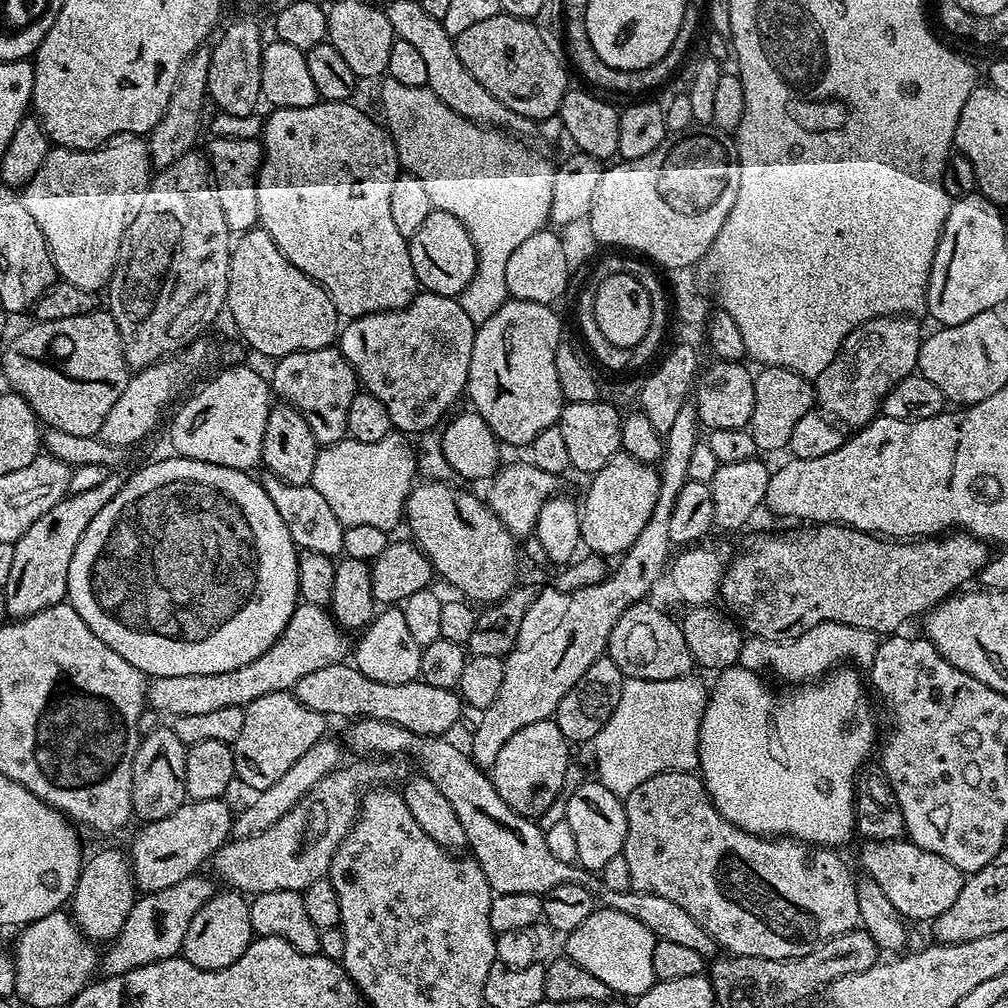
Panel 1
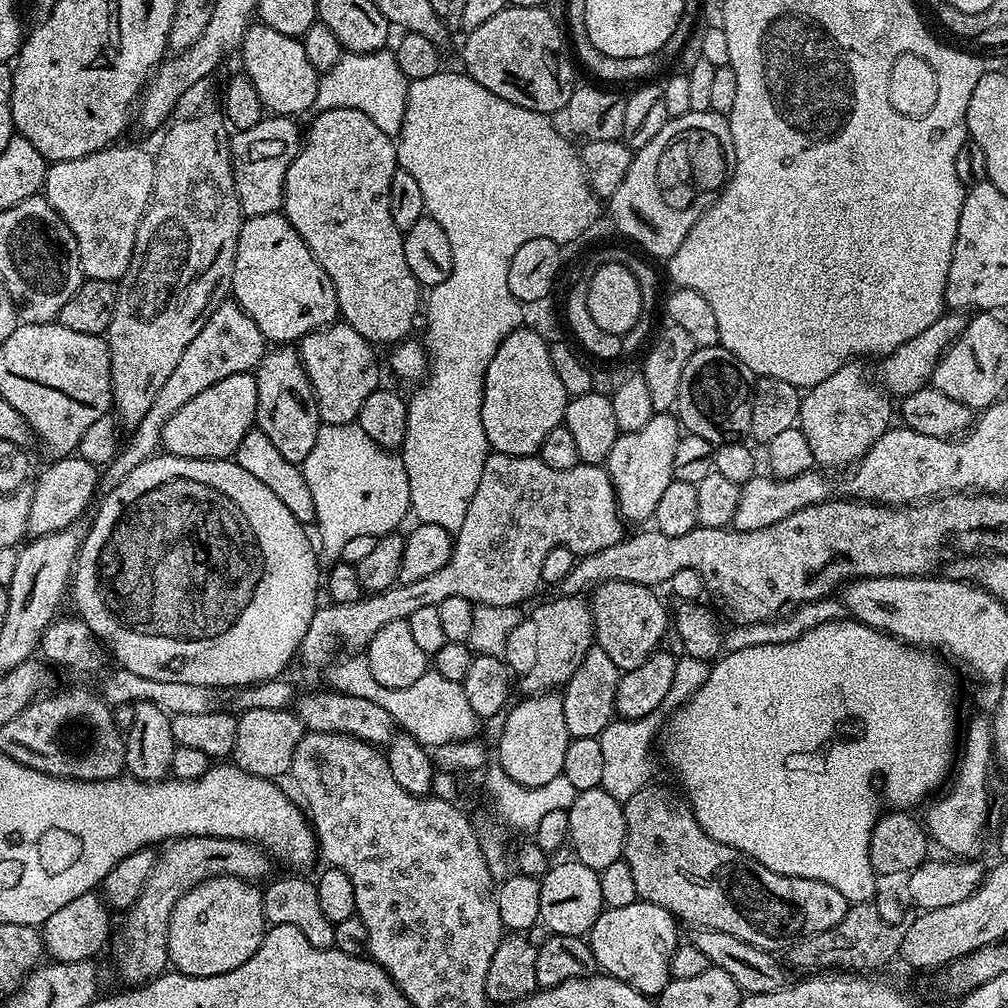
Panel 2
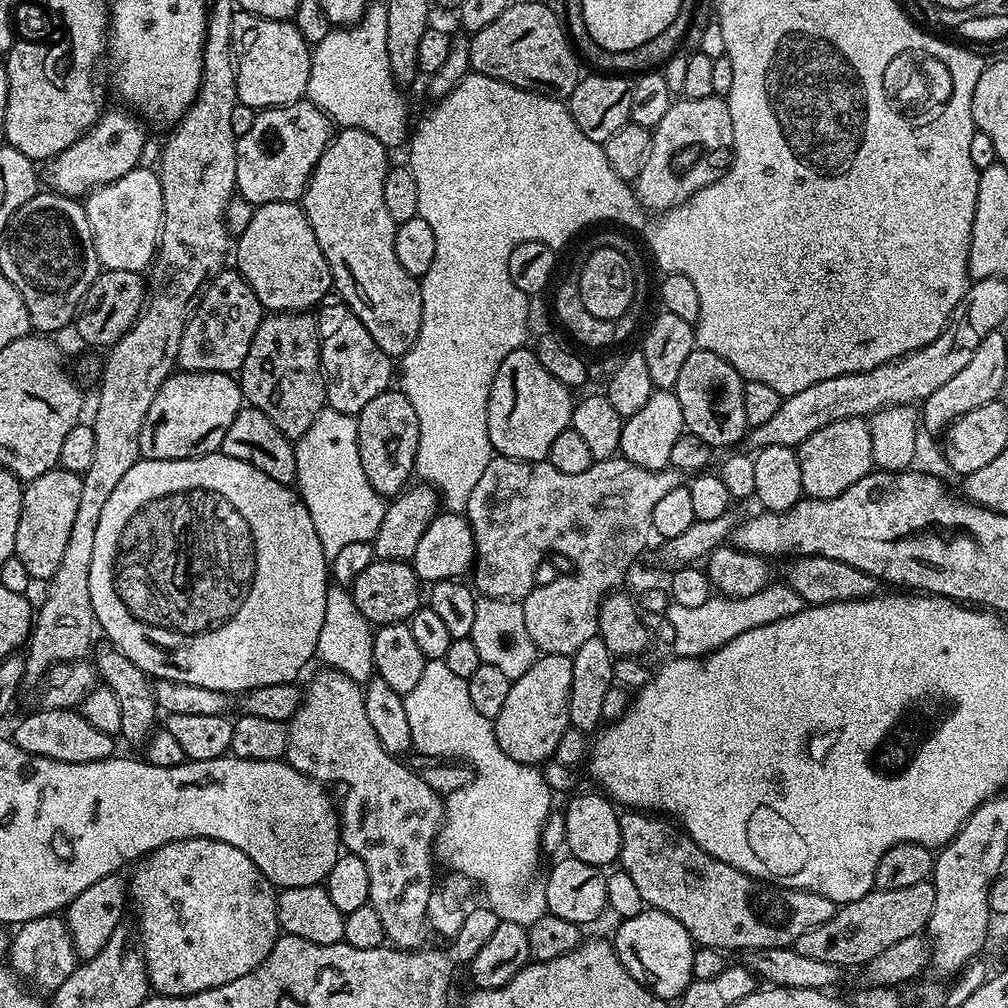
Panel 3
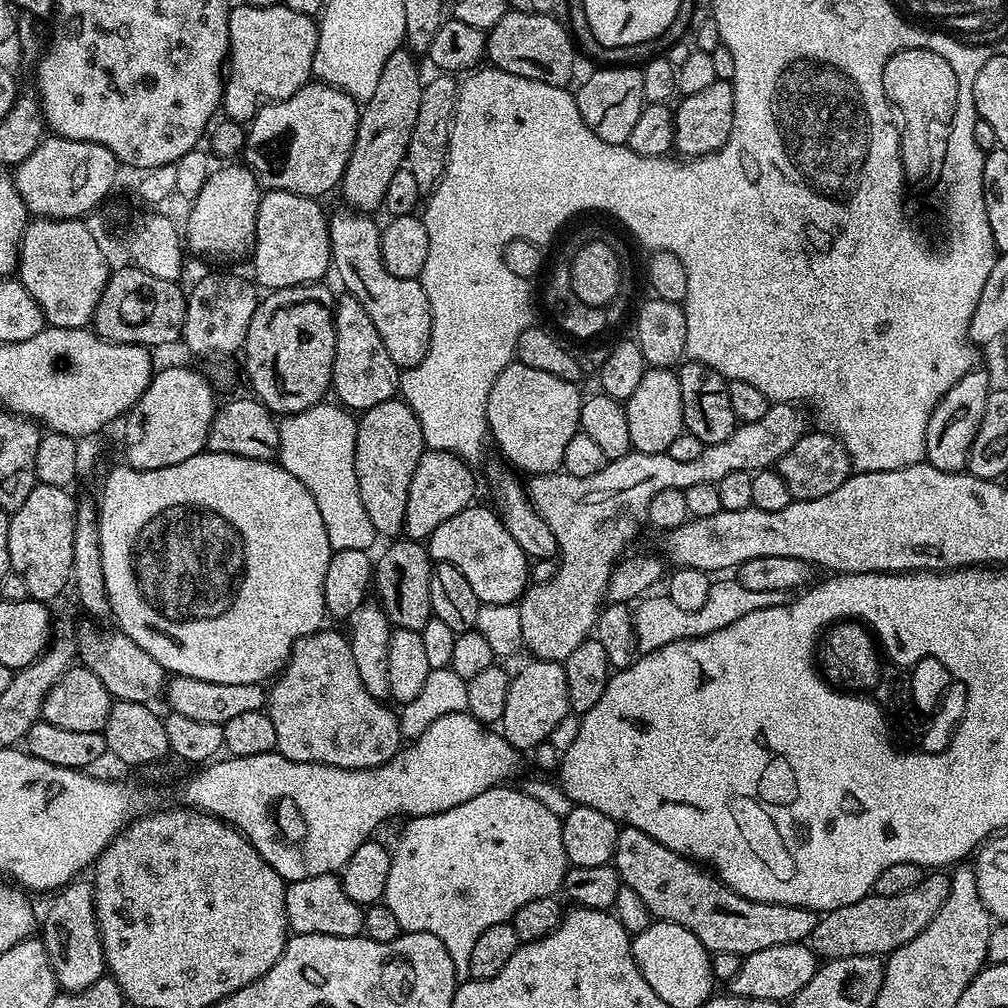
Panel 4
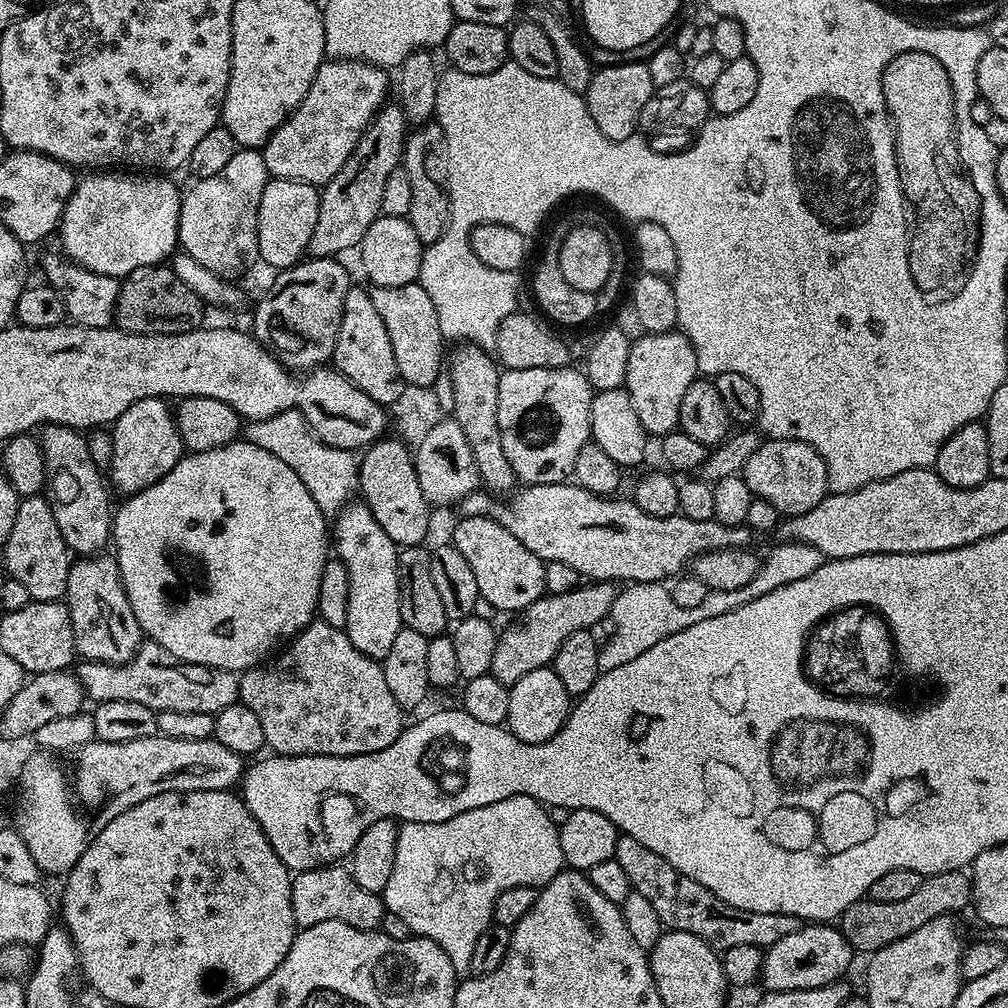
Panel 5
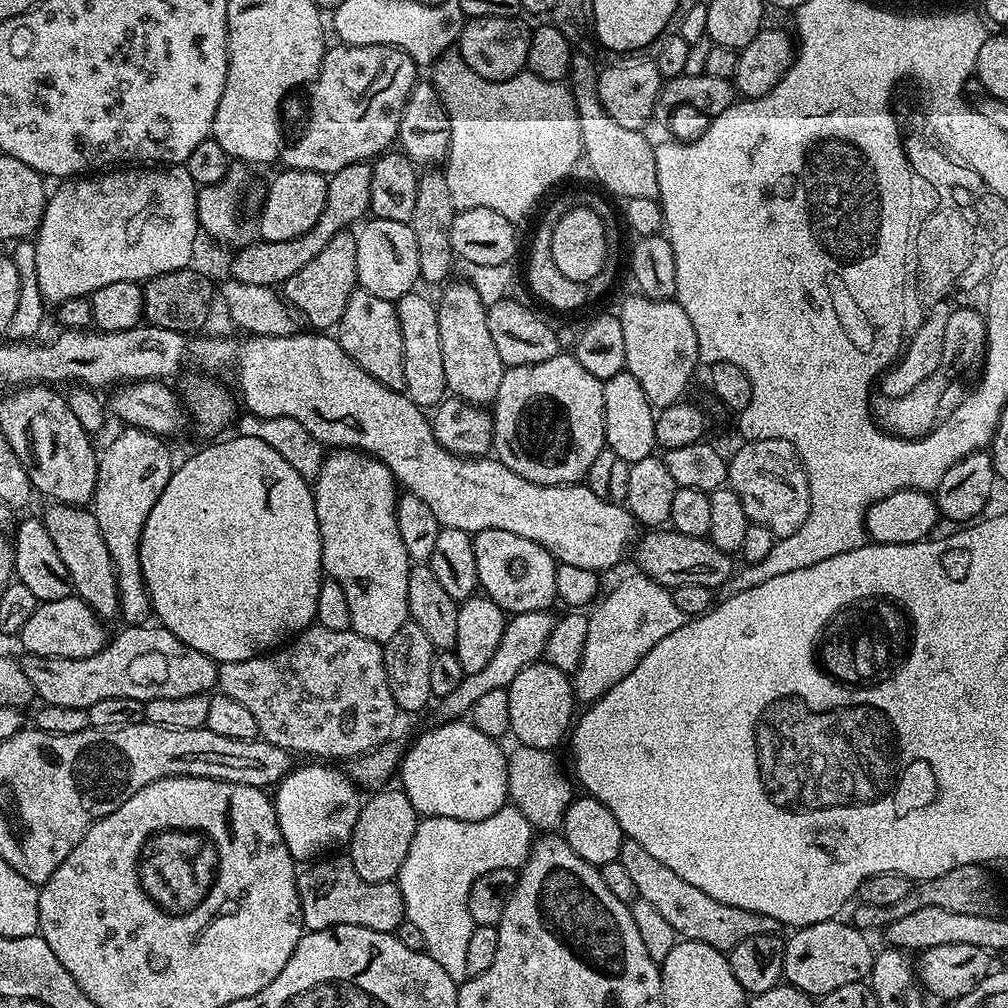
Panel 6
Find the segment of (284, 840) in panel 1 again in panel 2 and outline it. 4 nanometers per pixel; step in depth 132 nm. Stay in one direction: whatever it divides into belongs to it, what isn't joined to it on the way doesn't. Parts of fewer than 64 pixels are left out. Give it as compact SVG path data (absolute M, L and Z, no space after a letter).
M182 836L179 840L171 841L164 850L164 853L161 851L157 855L154 870L138 902L134 902L123 913L124 921L121 924L119 921L110 940L112 960L128 986L147 984L156 976L163 976L169 967L170 914L174 914L174 906L178 906L178 898L182 898L182 894L215 876L233 876L239 880L260 882L268 872L270 861L269 853L251 840L231 840L217 836Z

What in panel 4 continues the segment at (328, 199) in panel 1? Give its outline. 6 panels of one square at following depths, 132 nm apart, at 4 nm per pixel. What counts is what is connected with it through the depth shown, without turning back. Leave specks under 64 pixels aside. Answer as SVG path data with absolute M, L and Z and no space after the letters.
M343 210L328 221L328 237L332 240L332 264L334 272L340 275L340 280L345 284L347 291L355 300L362 302L366 314L374 322L378 334L382 334L382 342L390 354L390 358L396 367L403 370L412 368L420 362L428 352L428 343L432 337L432 308L428 305L428 296L424 292L419 279L407 280L398 278L386 270L382 262L382 250L380 249L381 225L372 221L373 217L361 214L356 210Z

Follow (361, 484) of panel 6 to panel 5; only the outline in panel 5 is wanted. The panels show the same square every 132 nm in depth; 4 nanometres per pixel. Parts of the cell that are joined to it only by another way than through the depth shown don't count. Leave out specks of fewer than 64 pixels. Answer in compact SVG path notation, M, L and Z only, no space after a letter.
M349 502L345 504L340 515L334 520L334 552L339 560L346 566L346 570L350 574L350 606L346 606L346 626L344 632L350 638L350 642L354 646L354 650L362 650L362 654L366 654L372 660L383 661L386 654L390 654L390 645L394 642L394 637L401 628L400 623L400 587L398 586L398 549L394 542L390 542L390 537L386 534L386 530L382 530L382 526L378 526L378 521L374 519L374 514L370 514L370 510L362 502Z

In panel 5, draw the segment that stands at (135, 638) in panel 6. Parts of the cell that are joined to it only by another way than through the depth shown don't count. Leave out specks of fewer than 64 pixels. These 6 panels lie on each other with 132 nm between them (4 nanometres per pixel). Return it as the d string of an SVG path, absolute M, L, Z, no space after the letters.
M151 642L141 643L135 656L125 664L84 660L75 665L74 675L89 701L96 704L142 702L142 706L151 708L155 713L186 710L215 716L240 699L240 678L237 673L179 660L170 654L170 650Z

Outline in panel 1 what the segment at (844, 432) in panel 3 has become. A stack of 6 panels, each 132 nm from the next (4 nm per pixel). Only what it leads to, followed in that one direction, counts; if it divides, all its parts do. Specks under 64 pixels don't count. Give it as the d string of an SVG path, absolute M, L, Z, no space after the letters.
M911 315L879 316L855 328L842 342L834 362L830 362L830 366L826 366L826 370L822 370L822 374L814 377L816 404L819 411L827 414L833 421L839 422L848 430L862 429L871 420L875 420L877 416L881 415L882 405L892 387L917 371L916 363L920 353L922 331L920 332L920 324L916 320L919 319L913 318Z

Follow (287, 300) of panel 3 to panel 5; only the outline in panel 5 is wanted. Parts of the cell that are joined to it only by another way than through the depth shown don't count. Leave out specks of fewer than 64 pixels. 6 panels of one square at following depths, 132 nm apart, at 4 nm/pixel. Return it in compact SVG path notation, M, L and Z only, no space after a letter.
M269 179L262 192L262 200L258 203L257 240L259 259L272 267L272 270L292 268L305 259L310 242L310 234L314 234L314 226L318 222L320 209L320 192L317 185L298 182L297 180Z

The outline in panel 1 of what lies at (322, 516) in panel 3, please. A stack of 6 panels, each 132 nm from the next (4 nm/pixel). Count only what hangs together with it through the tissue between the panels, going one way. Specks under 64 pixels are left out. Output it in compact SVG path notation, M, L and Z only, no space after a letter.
M393 430L378 442L345 438L317 451L311 486L326 498L345 528L378 526L378 530L391 533L392 527L405 519L404 503L418 476L418 452L408 440L411 439L405 433Z

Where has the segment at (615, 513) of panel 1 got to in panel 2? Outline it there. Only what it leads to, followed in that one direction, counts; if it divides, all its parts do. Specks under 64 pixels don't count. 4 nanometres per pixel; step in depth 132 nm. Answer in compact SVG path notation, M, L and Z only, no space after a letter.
M658 412L642 426L642 430L625 432L614 442L606 467L608 476L616 491L616 503L620 505L620 515L625 521L652 520L658 506L658 498L666 491L666 486L674 479L674 454L682 435L682 425L672 412Z

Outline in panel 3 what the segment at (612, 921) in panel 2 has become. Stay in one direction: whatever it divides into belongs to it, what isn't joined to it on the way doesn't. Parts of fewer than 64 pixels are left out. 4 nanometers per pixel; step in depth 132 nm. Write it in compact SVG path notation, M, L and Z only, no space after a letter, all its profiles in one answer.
M645 907L642 914L617 923L614 947L622 966L643 988L648 988L660 1000L679 1001L682 993L692 984L692 967L696 948L692 935L678 922L657 908Z

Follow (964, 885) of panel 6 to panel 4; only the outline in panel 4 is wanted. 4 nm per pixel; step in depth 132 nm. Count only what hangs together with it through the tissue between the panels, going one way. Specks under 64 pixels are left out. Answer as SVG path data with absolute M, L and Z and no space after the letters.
M932 870L925 875L914 890L906 894L878 896L869 894L850 906L842 906L833 912L825 912L817 919L810 937L810 947L817 957L825 961L851 956L887 957L898 946L910 942L942 910L952 885L951 875L944 870Z

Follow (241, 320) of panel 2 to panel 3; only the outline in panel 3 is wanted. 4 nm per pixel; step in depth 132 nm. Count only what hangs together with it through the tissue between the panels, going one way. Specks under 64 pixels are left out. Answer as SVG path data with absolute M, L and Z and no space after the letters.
M235 270L220 272L207 284L196 313L188 319L178 346L177 365L185 372L239 373L261 319L260 299L244 280L244 275Z

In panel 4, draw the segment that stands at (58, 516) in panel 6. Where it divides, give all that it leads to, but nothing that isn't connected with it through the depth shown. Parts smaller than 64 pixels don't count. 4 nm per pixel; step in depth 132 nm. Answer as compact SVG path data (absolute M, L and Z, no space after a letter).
M87 622L79 629L75 629L76 651L78 660L83 667L93 671L102 680L103 686L116 700L126 702L138 702L139 704L151 705L165 695L166 673L138 642L134 642L125 632L111 630L112 632L99 632L97 625Z

